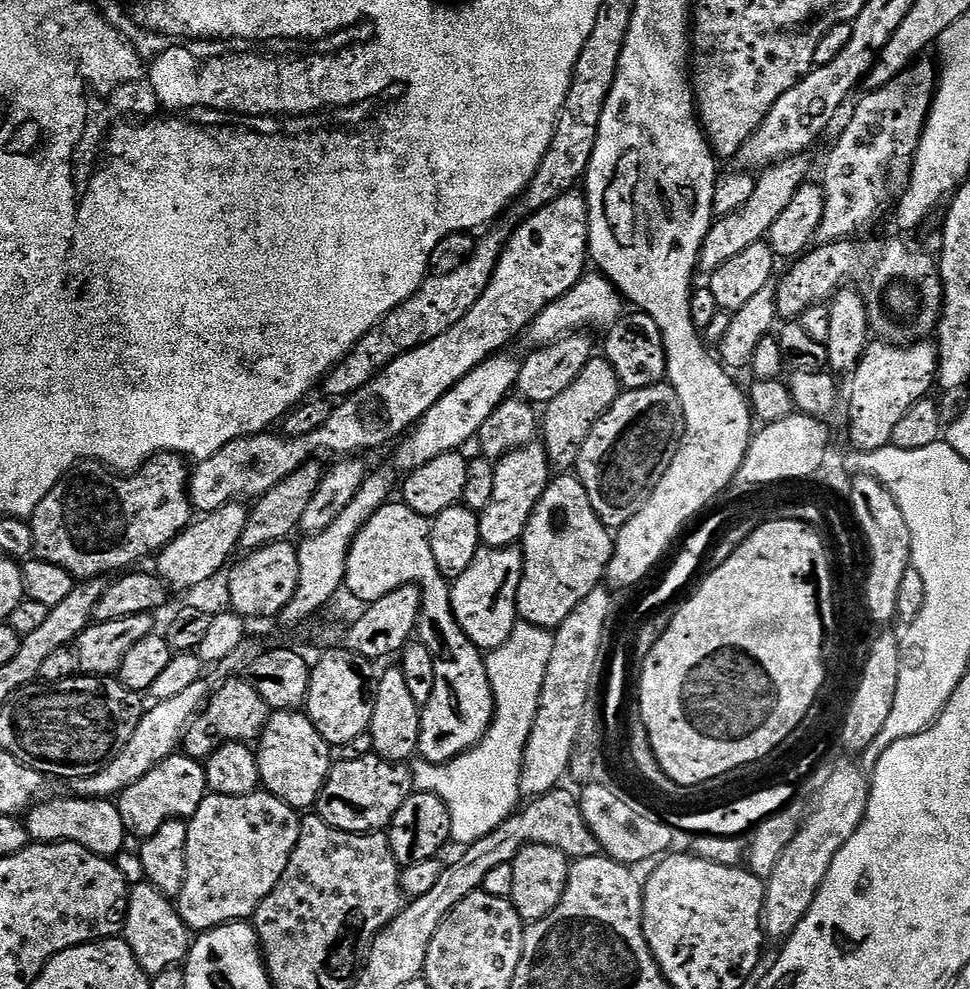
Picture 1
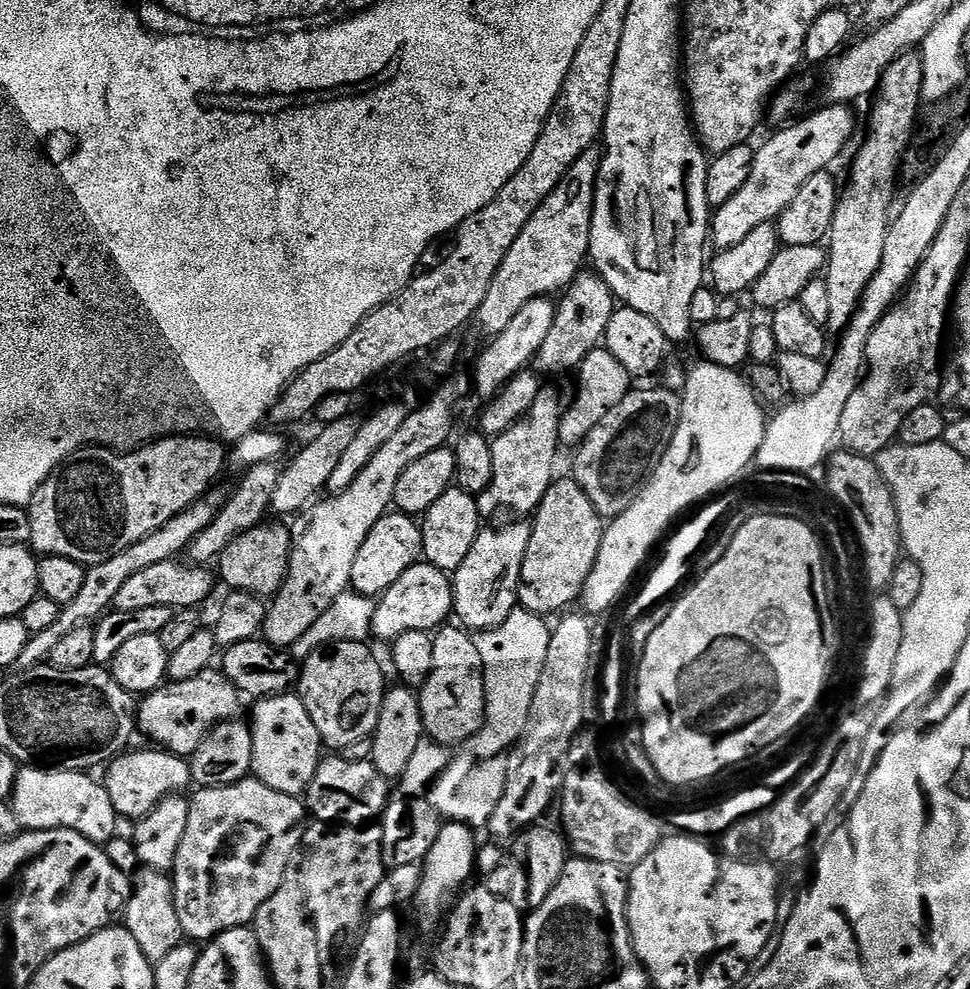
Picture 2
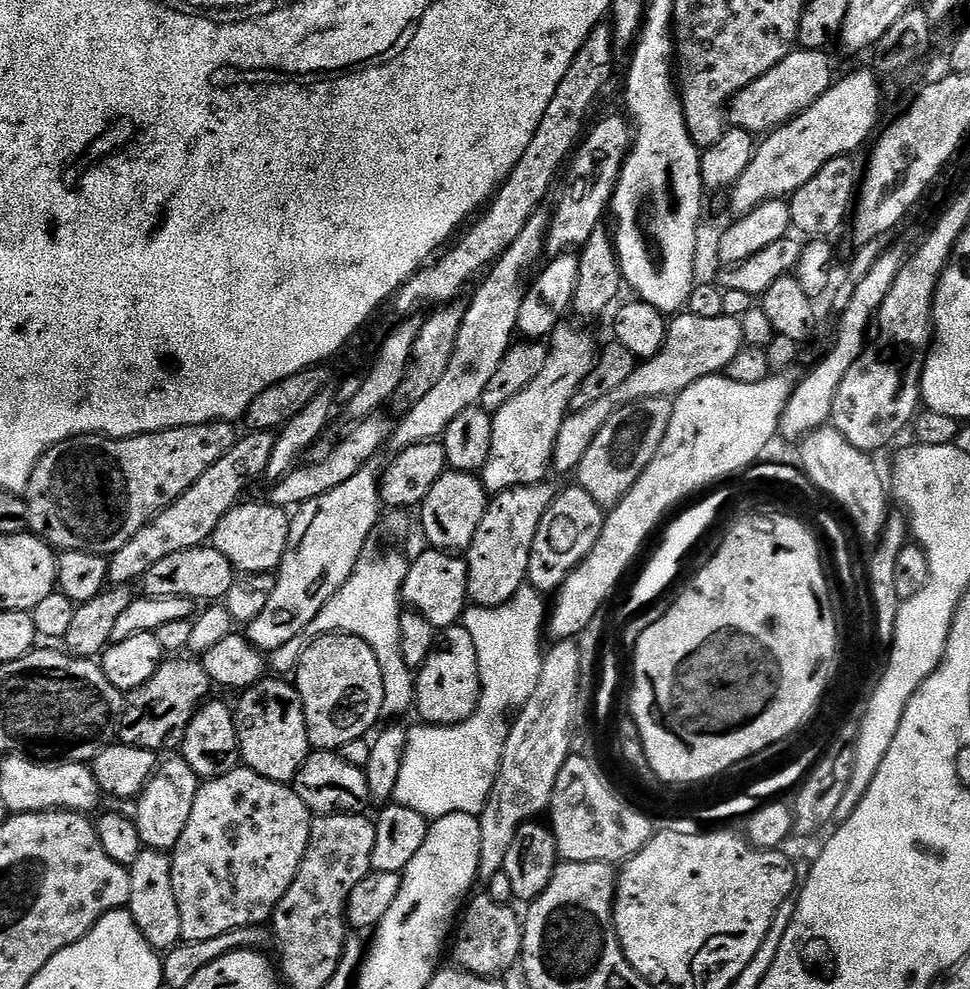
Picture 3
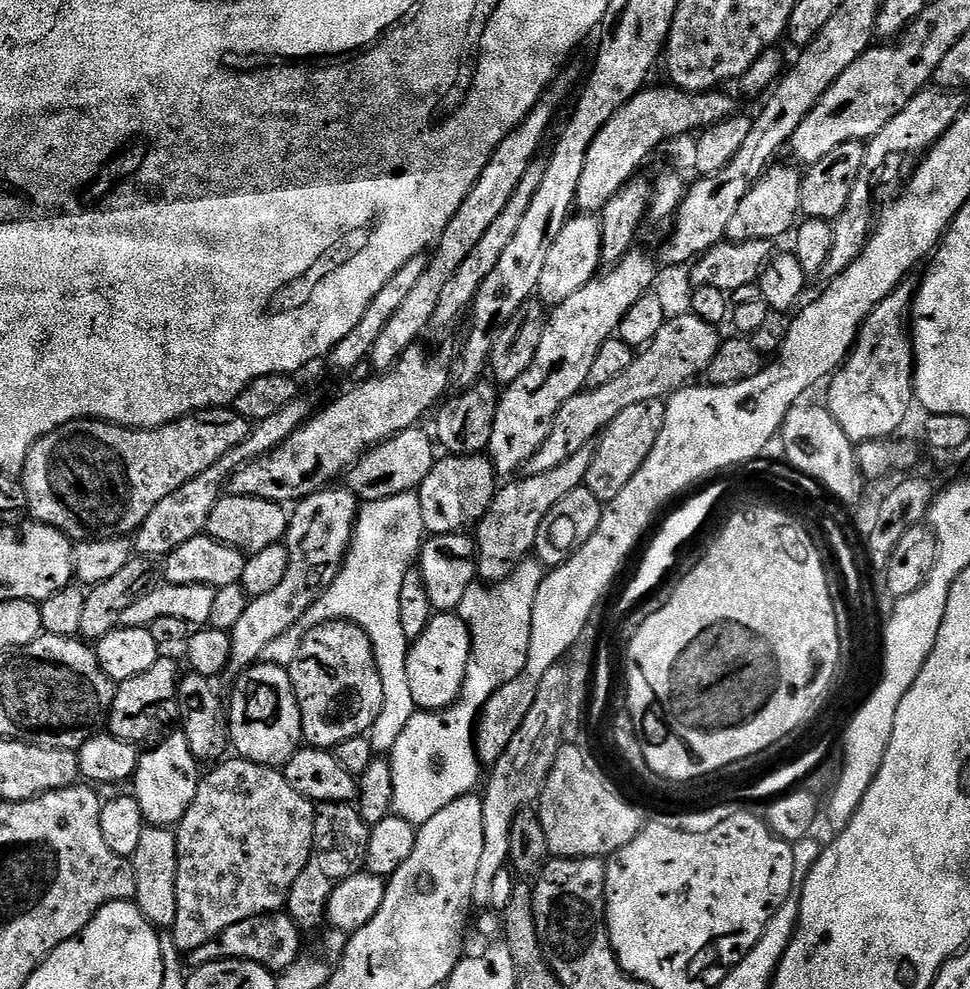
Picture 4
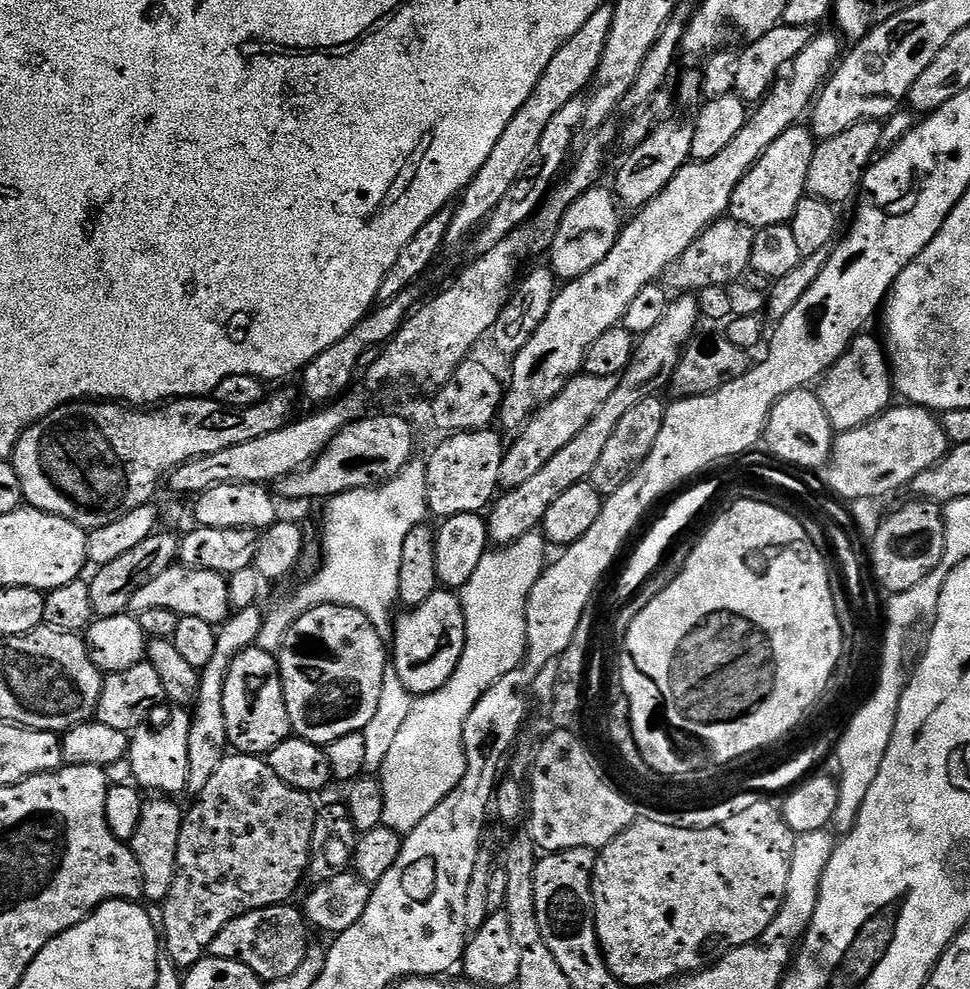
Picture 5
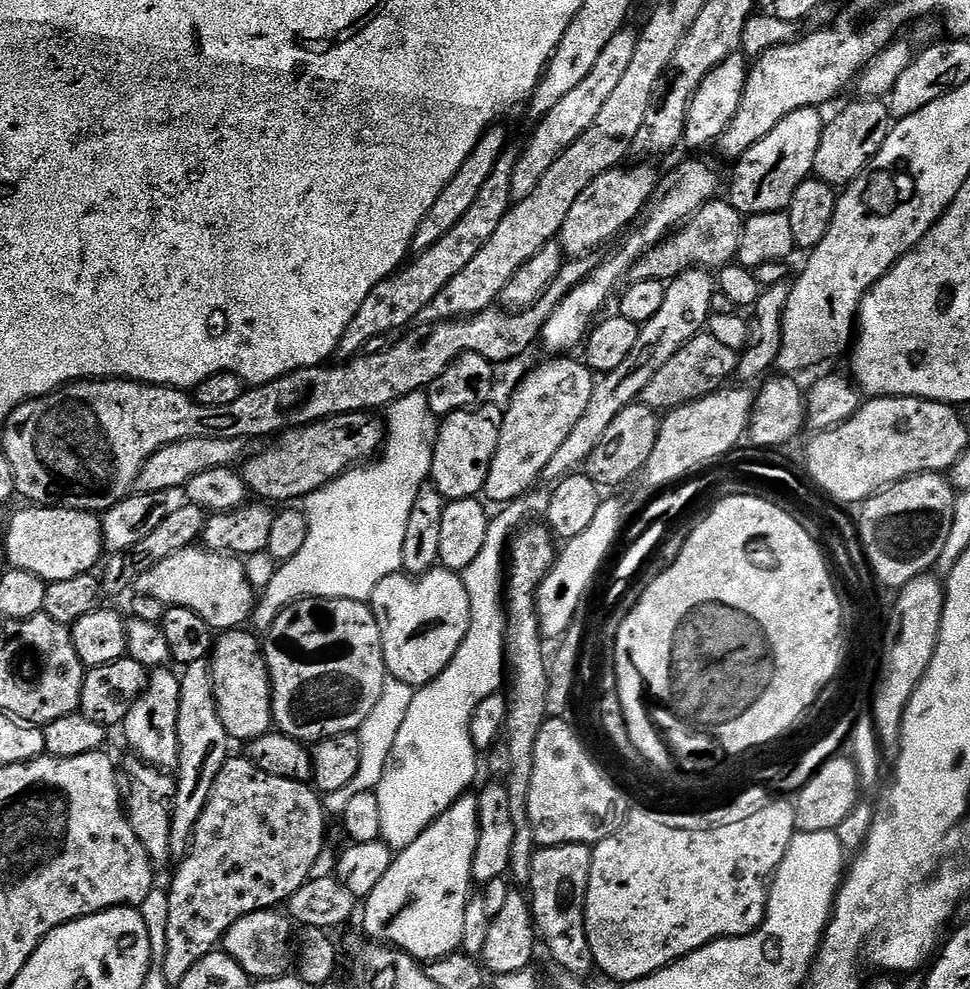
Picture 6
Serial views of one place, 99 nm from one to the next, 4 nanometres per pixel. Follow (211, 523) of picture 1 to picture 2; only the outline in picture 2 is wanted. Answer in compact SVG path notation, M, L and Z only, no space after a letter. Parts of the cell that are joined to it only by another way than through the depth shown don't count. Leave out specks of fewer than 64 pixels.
M279 463L259 464L253 468L247 469L243 473L244 476L236 484L236 489L225 499L220 505L220 512L215 516L215 520L204 528L198 536L191 542L188 547L189 559L193 563L201 566L212 563L224 552L226 546L240 534L248 532L255 528L269 515L272 499L274 498L274 486L278 486L278 478L280 477L282 468Z

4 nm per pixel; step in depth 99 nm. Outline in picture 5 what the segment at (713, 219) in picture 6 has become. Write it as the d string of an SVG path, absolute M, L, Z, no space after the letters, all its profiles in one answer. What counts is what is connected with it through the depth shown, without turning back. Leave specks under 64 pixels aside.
M731 218L715 220L670 266L662 280L673 293L695 294L706 286L727 286L737 283L749 271L750 250L754 250L757 229Z

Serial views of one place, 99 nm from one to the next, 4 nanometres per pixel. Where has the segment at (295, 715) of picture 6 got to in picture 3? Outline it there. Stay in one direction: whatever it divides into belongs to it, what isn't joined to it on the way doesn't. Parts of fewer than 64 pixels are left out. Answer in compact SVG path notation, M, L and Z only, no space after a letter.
M333 634L313 640L296 663L294 683L304 707L308 742L313 749L339 750L346 742L354 742L354 738L367 737L377 727L376 720L381 719L382 670L374 650L362 638Z

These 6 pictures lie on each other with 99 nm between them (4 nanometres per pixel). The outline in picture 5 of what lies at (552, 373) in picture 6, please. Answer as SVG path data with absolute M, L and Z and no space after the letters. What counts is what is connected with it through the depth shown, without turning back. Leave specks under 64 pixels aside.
M573 376L553 400L546 402L531 416L513 439L517 440L507 445L502 458L500 488L517 488L522 486L522 482L538 474L538 470L542 470L542 466L546 466L546 462L550 462L550 458L554 458L554 454L558 454L558 450L562 450L566 442L575 438L582 431L582 426L586 426L586 422L590 422L590 418L598 414L598 410L602 410L602 402L606 402L606 398L610 398L610 394L616 389L616 381L615 376Z

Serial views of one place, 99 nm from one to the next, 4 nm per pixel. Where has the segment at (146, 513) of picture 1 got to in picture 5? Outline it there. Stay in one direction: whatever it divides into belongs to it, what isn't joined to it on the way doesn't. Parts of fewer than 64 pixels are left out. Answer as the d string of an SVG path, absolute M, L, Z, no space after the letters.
M280 388L277 392L269 391L263 400L258 401L249 408L231 408L228 404L222 404L215 398L205 398L202 396L186 396L179 400L169 400L159 406L125 406L119 402L109 402L107 400L73 400L70 404L64 404L58 410L46 414L38 422L34 422L18 438L10 457L12 465L16 467L18 482L22 482L22 494L24 495L24 504L29 508L37 508L43 512L54 514L58 518L66 518L74 522L78 527L85 530L110 526L110 522L118 522L130 510L138 510L138 506L151 504L157 498L156 487L162 484L162 481L171 474L175 468L190 462L194 458L202 458L206 454L218 454L218 450L226 450L226 446L238 446L238 442L250 442L254 438L262 438L262 434L274 434L274 430L282 430L293 419L292 411L296 408L297 393L291 392L288 388Z

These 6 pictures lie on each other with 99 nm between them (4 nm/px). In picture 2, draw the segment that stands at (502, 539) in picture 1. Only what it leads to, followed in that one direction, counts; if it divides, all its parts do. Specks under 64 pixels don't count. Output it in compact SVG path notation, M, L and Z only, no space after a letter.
M548 386L541 387L538 398L534 400L534 406L530 406L528 413L514 427L492 440L494 478L490 478L490 486L487 490L479 493L476 505L481 517L496 516L499 512L504 511L516 512L512 514L520 518L535 513L546 494L546 490L558 476L558 472L556 472L556 451L561 451L562 448L560 442L561 415L562 403L560 404L559 398L556 397L555 390L548 388Z

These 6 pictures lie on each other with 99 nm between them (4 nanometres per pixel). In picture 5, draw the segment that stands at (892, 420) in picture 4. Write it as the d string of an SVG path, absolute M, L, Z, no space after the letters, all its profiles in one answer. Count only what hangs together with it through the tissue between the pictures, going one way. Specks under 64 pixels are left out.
M867 334L857 336L842 358L838 358L838 362L824 373L818 384L818 395L836 434L868 424L887 412L894 404L894 385L892 366L883 343Z

